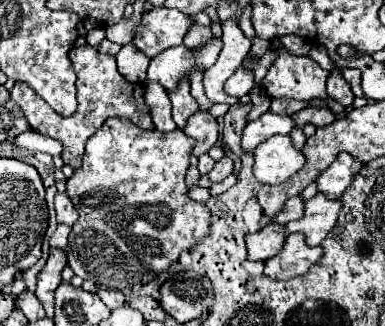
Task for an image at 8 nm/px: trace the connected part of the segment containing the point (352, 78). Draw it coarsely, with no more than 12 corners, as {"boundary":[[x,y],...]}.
{"boundary":[[353,68],[342,70],[342,76],[349,83],[356,97],[364,96],[362,76]]}

